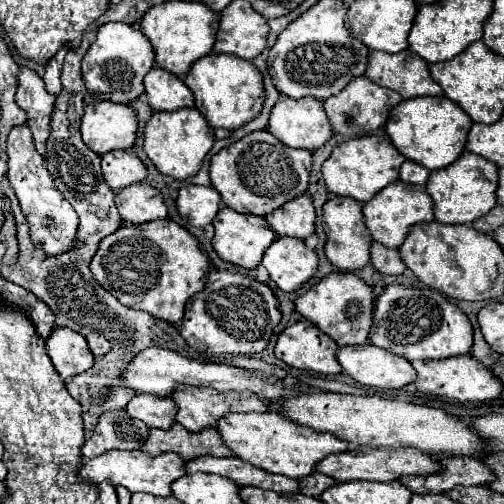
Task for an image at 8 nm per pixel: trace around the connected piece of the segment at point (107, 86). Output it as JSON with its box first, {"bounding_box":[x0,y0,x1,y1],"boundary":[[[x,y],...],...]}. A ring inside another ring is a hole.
{"bounding_box":[83,23,155,105],"boundary":[[[105,23],[97,31],[95,43],[87,49],[83,65],[83,81],[91,95],[99,99],[109,99],[113,103],[129,105],[139,95],[145,93],[143,77],[153,69],[155,51],[149,39],[133,25],[127,23]]]}

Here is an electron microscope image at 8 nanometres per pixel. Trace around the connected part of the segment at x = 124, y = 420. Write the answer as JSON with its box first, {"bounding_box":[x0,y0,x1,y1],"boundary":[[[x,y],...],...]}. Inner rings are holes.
{"bounding_box":[83,409,149,459],"boundary":[[[123,409],[103,413],[91,439],[83,445],[83,457],[93,459],[111,449],[141,449],[149,429],[143,421],[129,417]]]}

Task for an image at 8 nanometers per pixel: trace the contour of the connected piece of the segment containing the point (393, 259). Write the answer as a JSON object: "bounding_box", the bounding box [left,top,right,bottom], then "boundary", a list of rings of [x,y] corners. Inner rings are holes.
{"bounding_box":[371,241,405,275],"boundary":[[[377,241],[371,243],[371,263],[383,275],[401,275],[405,271],[405,263],[399,257],[399,251],[389,249]]]}

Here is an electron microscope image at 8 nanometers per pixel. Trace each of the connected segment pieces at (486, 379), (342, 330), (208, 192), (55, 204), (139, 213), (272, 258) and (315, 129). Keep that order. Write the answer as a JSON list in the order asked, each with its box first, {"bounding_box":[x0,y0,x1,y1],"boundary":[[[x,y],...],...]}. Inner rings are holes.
[{"bounding_box":[411,355,503,403],"boundary":[[[473,355],[449,357],[441,361],[411,361],[411,365],[417,371],[417,379],[415,379],[417,391],[427,395],[445,395],[463,403],[465,401],[483,403],[483,401],[497,399],[499,393],[503,391],[501,381],[497,381],[497,377],[485,365],[481,365],[481,361],[477,361]]]},{"bounding_box":[295,273,373,347],"boundary":[[[329,273],[307,293],[299,295],[295,305],[307,321],[327,333],[339,347],[369,343],[369,329],[373,323],[373,289],[355,273]]]},{"bounding_box":[177,185,221,227],"boundary":[[[183,185],[179,189],[177,211],[187,223],[195,227],[207,227],[215,219],[219,207],[221,197],[213,187]]]},{"bounding_box":[7,125,79,257],"boundary":[[[27,125],[15,127],[13,133],[9,133],[9,137],[7,137],[7,165],[9,165],[7,177],[15,191],[17,201],[21,205],[21,211],[27,217],[31,241],[47,257],[57,257],[61,253],[69,253],[69,249],[75,247],[79,217],[77,217],[75,209],[71,207],[71,203],[55,187],[49,171],[45,169],[45,159],[41,159],[41,155],[37,155],[37,149],[31,139],[31,131],[27,129]]]},{"bounding_box":[115,183,167,223],"boundary":[[[135,183],[121,189],[115,197],[117,209],[125,223],[149,223],[167,217],[163,195],[149,183]]]},{"bounding_box":[263,237,319,291],"boundary":[[[279,237],[265,251],[263,267],[281,291],[297,291],[317,273],[319,257],[301,239]]]},{"bounding_box":[267,95,333,151],"boundary":[[[281,95],[281,99],[275,103],[275,107],[271,111],[271,119],[269,119],[267,129],[287,147],[301,147],[301,149],[309,149],[309,151],[323,147],[333,137],[329,117],[323,111],[323,103],[313,97],[289,99],[289,97]]]}]

